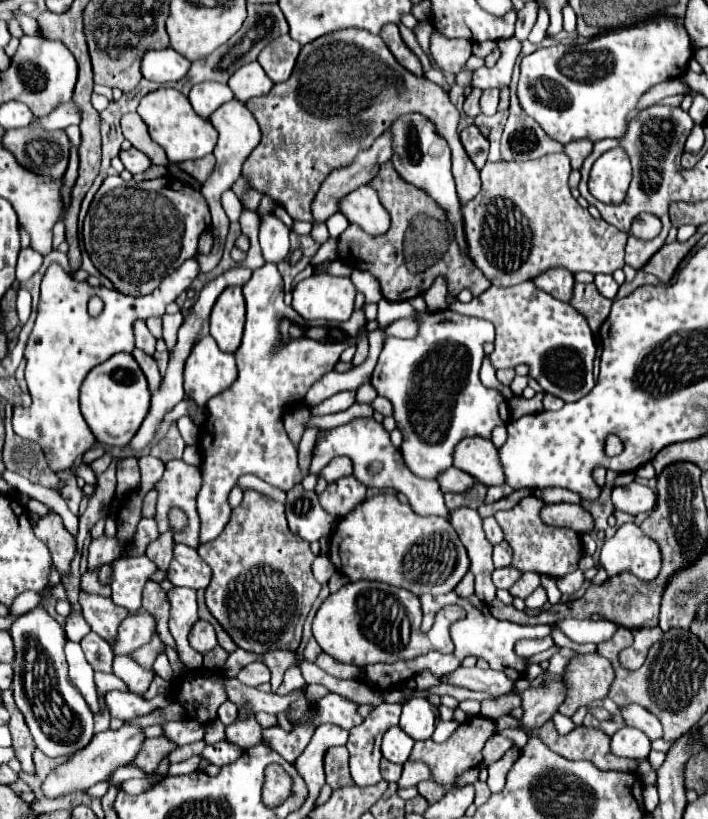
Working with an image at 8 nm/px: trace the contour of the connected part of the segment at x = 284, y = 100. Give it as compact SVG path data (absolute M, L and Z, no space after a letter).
M365 29L333 31L303 45L291 77L275 83L267 95L249 99L245 105L257 119L263 139L247 157L243 175L253 189L283 205L297 221L313 221L311 201L325 175L343 163L351 163L357 151L367 149L391 127L397 115L405 113L425 115L449 143L451 171L461 203L465 205L481 189L479 171L459 141L459 111L449 101L449 95L429 79L415 77L403 69L383 39Z

